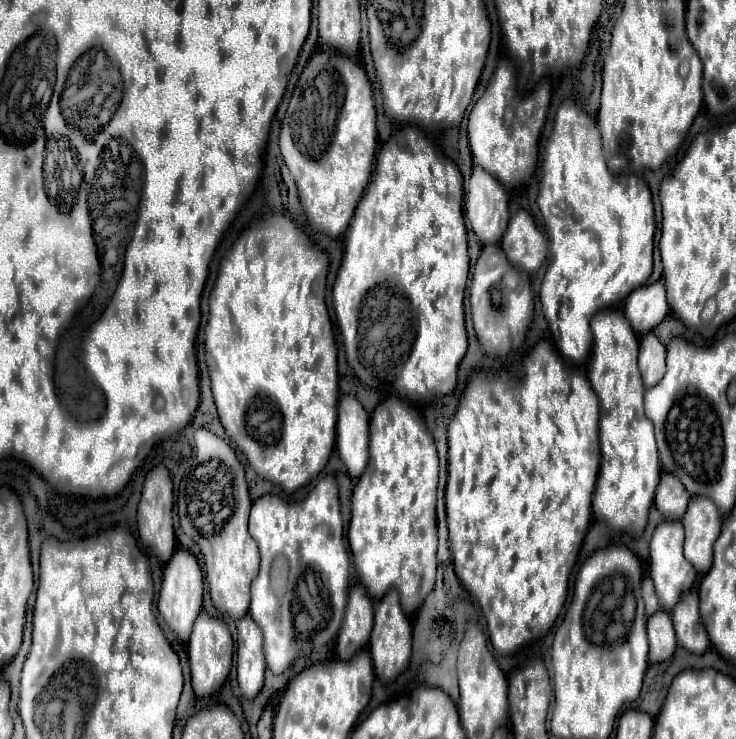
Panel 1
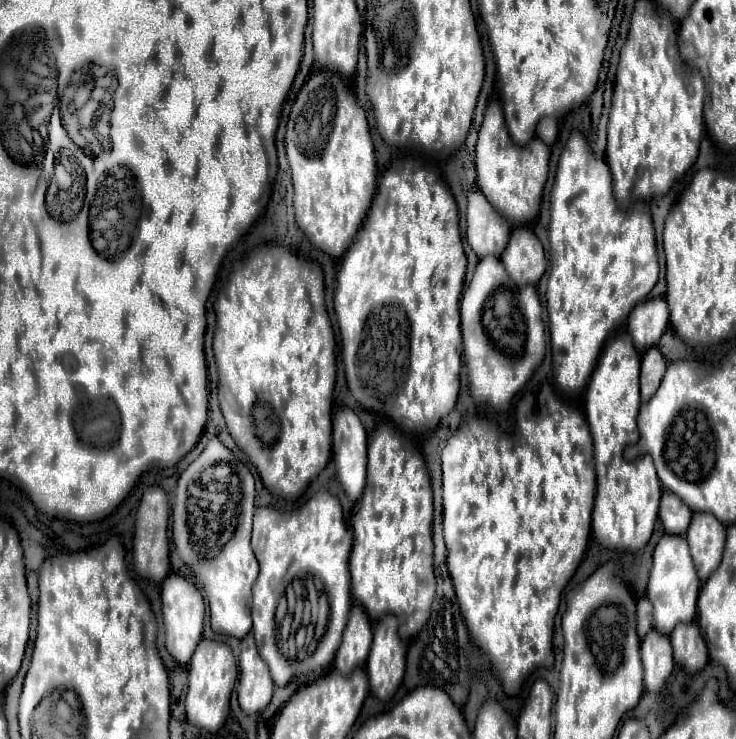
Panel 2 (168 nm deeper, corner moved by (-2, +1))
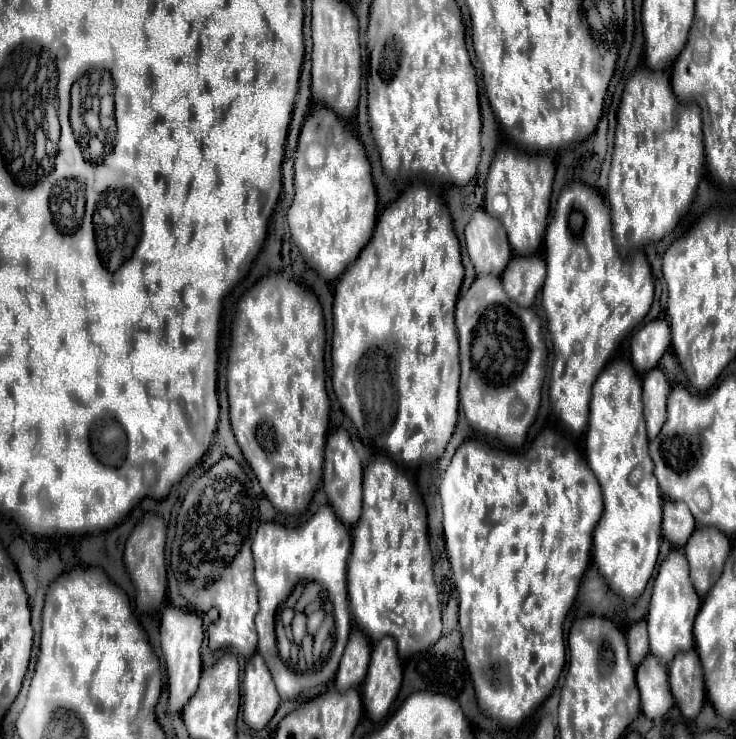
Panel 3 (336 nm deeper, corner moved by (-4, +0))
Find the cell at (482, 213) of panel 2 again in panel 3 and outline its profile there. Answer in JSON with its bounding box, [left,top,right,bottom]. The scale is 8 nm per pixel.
[465,208,513,276]

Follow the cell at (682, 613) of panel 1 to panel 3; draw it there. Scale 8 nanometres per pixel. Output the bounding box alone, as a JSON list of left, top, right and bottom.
[669,648,705,720]

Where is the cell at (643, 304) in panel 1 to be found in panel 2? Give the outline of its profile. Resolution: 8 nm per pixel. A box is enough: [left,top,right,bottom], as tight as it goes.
[627,299,669,353]

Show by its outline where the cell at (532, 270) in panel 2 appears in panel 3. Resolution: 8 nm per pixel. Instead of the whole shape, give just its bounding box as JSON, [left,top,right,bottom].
[501,256,547,306]

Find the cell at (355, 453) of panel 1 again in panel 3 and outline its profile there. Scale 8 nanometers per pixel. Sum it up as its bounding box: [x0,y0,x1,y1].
[323,428,363,526]

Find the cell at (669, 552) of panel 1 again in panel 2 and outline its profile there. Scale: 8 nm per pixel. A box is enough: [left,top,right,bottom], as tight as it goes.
[647,535,701,635]

